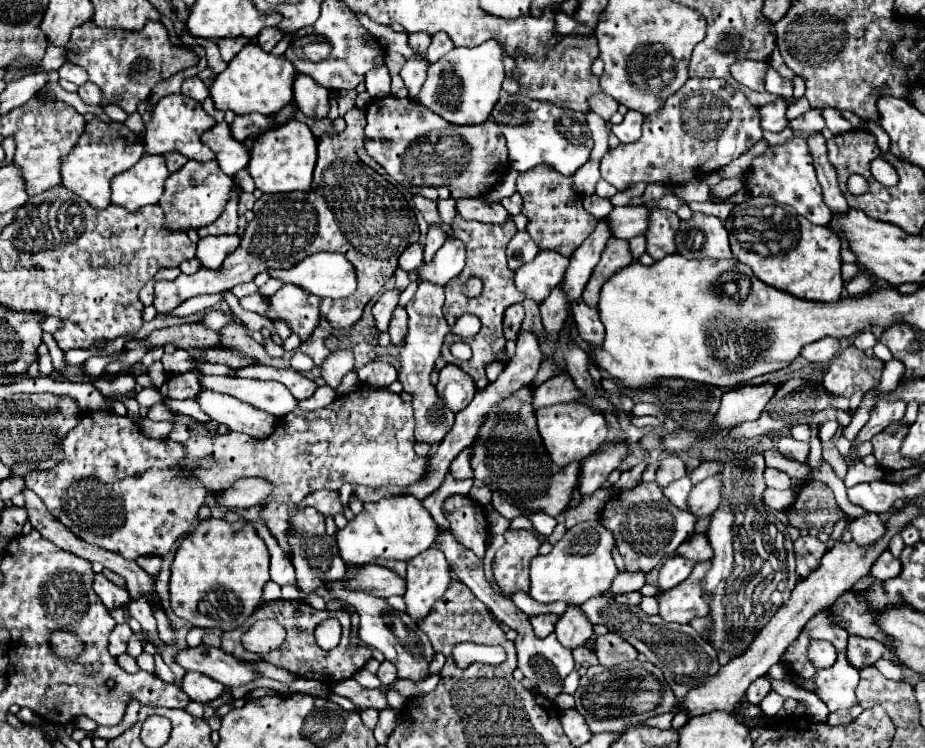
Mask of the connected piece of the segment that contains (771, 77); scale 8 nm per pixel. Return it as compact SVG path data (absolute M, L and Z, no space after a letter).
M769 66L769 72L765 76L765 84L767 84L767 92L771 92L775 96L781 96L781 98L793 96L793 84L789 80L781 78L771 66Z

